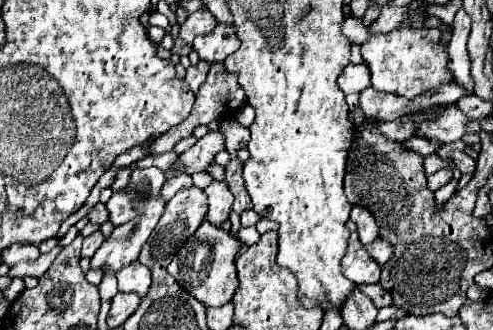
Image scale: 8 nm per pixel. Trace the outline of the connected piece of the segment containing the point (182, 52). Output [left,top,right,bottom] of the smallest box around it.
[170,23,192,56]

